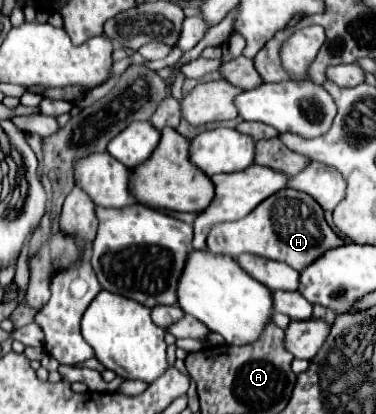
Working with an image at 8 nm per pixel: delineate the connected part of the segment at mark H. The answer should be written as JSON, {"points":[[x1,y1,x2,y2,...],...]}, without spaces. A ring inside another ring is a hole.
{"points":[[290,188,272,194,272,198,264,200,264,204,258,204,242,220,218,224,208,234,208,250,214,254,228,254,236,258,244,252,250,252,270,260,286,262,298,272,306,268,306,264,312,264,326,250,342,246,344,242,346,240,342,240,324,220,320,204,316,204,312,196]]}

